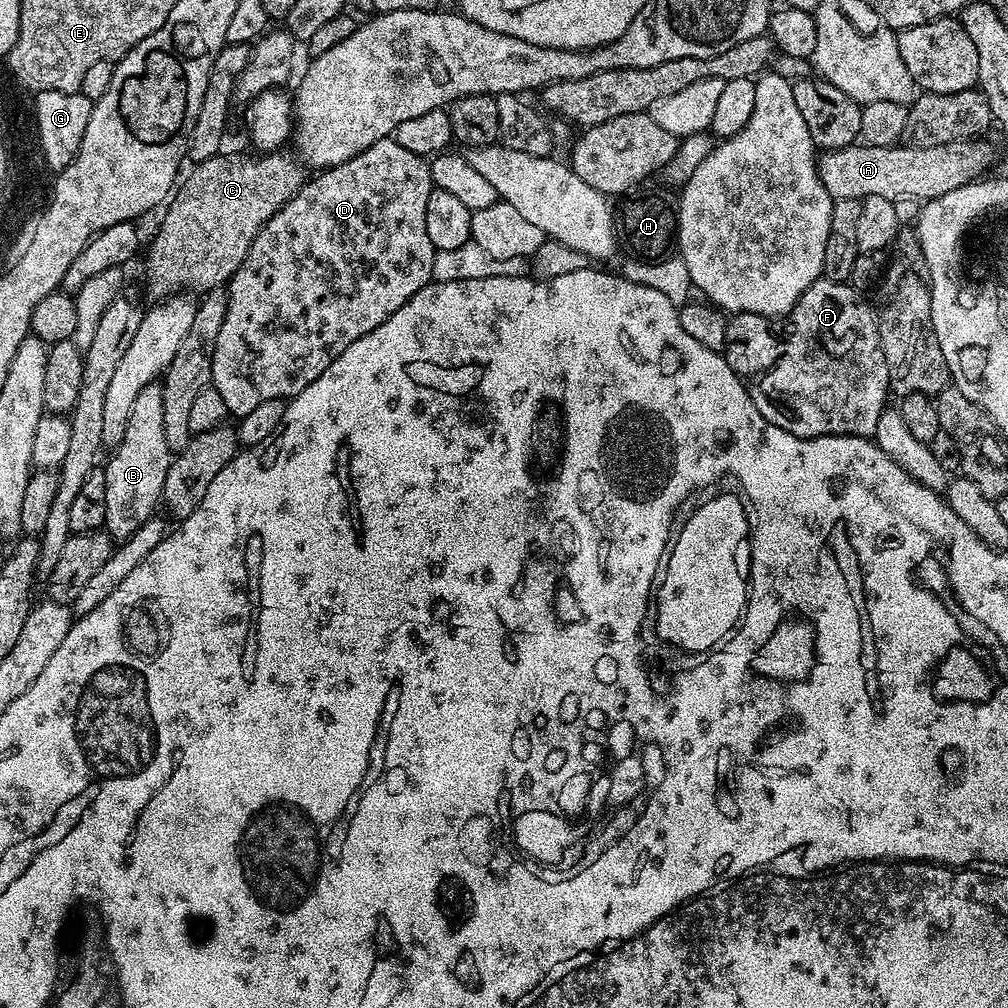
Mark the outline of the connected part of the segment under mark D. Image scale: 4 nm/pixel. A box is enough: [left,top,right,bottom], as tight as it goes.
[211,138,438,418]

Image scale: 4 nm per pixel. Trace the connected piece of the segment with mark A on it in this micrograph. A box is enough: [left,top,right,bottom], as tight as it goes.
[816,139,996,202]

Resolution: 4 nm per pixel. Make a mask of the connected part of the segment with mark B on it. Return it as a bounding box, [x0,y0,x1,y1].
[103,383,174,542]

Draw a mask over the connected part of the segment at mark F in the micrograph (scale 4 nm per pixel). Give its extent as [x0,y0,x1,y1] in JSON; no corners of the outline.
[722,278,889,440]

